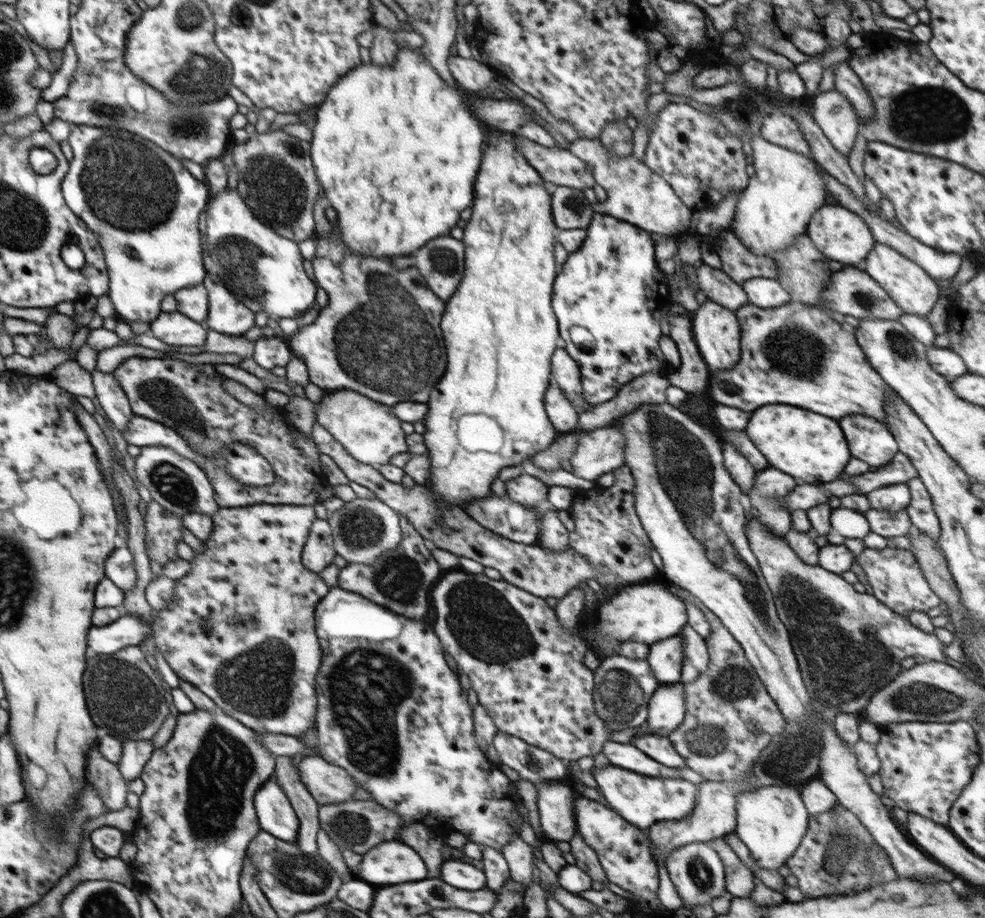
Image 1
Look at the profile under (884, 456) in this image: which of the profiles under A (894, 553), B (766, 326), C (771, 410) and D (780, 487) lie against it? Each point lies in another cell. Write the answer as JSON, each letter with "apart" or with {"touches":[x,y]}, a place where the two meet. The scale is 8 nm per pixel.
{"A":"apart","B":{"touches":[864,415]},"C":{"touches":[845,438]},"D":"apart"}

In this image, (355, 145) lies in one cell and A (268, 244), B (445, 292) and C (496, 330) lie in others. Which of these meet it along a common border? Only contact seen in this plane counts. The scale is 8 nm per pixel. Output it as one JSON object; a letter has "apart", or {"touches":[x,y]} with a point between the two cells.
{"A":"apart","B":{"touches":[428,240]},"C":{"touches":[475,179]}}

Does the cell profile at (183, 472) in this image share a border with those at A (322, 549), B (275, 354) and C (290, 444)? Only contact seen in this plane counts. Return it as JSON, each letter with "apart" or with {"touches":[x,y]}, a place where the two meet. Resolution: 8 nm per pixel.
{"A":"apart","B":"apart","C":{"touches":[210,484]}}

